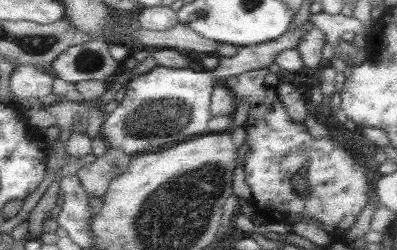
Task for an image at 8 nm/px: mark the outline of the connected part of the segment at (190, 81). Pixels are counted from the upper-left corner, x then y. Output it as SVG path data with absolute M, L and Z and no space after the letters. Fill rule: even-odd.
M306 20L301 28L287 30L275 40L238 47L234 55L220 57L218 67L213 70L170 69L157 65L149 72L134 76L126 82L124 99L102 123L103 139L108 146L134 157L138 154L152 153L156 149L158 151L170 149L184 141L191 141L207 134L207 125L212 118L209 108L214 86L241 73L268 68L279 53L296 48L311 27L313 23Z

